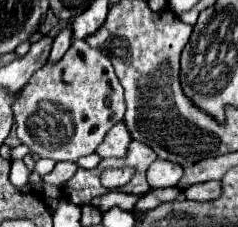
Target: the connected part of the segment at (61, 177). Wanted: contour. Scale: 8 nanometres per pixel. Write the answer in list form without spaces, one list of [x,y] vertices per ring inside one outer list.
[[[56,163],[54,171],[44,175],[44,183],[56,183],[56,185],[62,185],[66,183],[74,171],[78,171],[78,165],[76,163]]]

